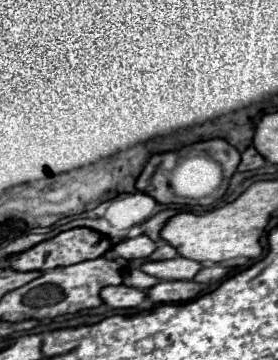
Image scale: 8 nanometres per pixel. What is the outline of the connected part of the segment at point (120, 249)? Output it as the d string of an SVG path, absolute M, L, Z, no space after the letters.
M141 235L117 243L111 251L123 259L147 259L155 249L157 249L155 241L151 241L147 235Z

